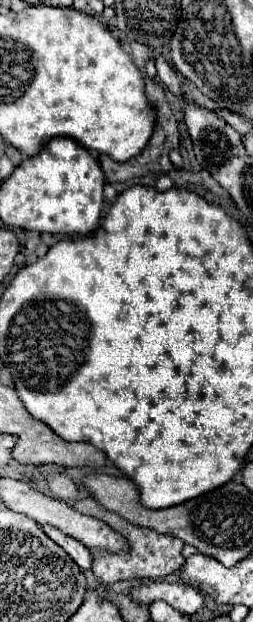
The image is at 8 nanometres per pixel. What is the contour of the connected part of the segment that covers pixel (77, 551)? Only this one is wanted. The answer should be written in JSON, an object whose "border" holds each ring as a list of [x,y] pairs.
{"border":[[[42,526],[42,530],[46,532],[46,536],[50,536],[50,540],[54,540],[60,548],[64,548],[66,554],[68,554],[70,558],[74,558],[74,562],[76,562],[82,570],[90,570],[90,566],[92,566],[92,556],[90,556],[88,548],[86,548],[82,542],[78,542],[78,540],[66,536],[66,534],[62,534],[58,528],[52,528],[52,526]]]}

